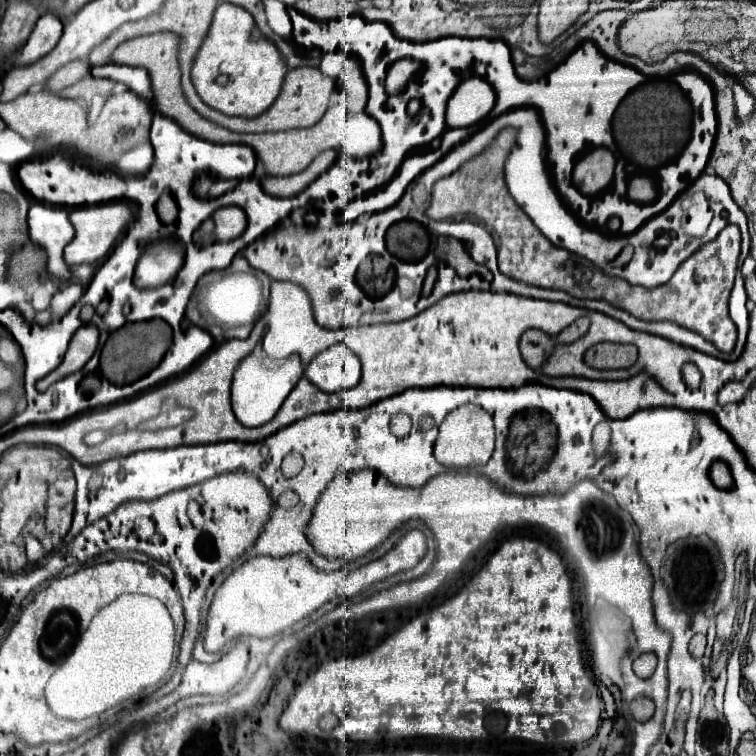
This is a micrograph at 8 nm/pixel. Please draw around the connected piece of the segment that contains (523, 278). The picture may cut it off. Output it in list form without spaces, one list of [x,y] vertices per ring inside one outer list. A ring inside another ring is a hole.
[[[504,128],[488,144],[486,150],[482,150],[472,160],[464,162],[464,166],[460,166],[456,174],[440,178],[432,188],[432,202],[426,208],[426,216],[432,220],[450,220],[468,214],[484,224],[490,224],[490,228],[494,228],[500,238],[498,268],[502,274],[514,280],[542,288],[564,290],[574,298],[606,300],[608,304],[614,304],[616,308],[622,308],[640,320],[672,320],[714,342],[722,352],[734,350],[736,326],[728,316],[728,298],[734,286],[740,256],[740,230],[734,224],[724,228],[712,242],[708,242],[704,248],[692,254],[676,270],[676,276],[672,276],[672,280],[668,280],[668,284],[662,284],[660,288],[652,290],[632,288],[628,282],[604,276],[596,268],[592,278],[588,280],[584,278],[584,274],[580,274],[576,266],[564,268],[564,264],[570,262],[570,254],[548,242],[508,194],[502,176],[504,176],[504,160],[514,142],[516,142],[514,128]]]

